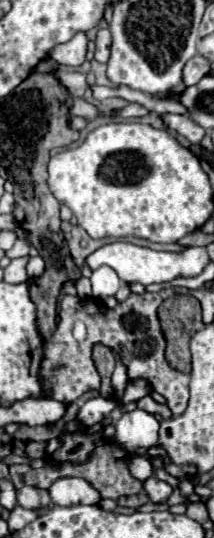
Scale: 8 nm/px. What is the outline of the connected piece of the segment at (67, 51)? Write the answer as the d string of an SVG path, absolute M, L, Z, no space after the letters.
M76 33L68 43L56 45L50 57L62 65L80 65L86 59L86 43L86 35Z

